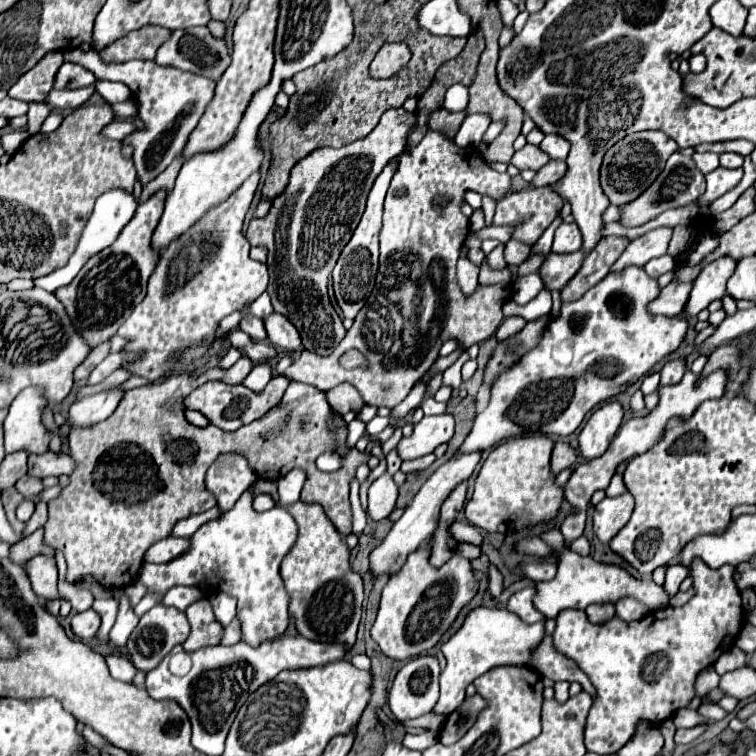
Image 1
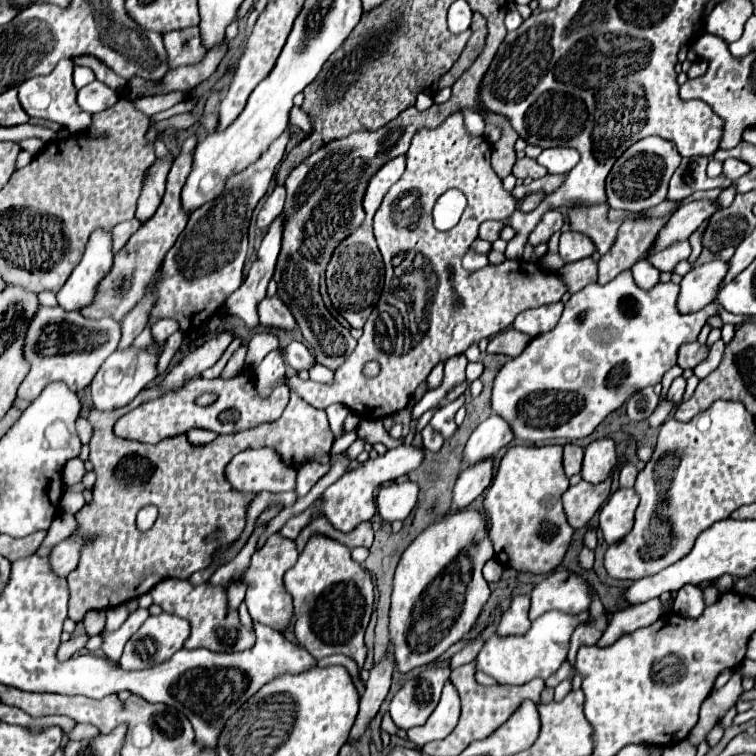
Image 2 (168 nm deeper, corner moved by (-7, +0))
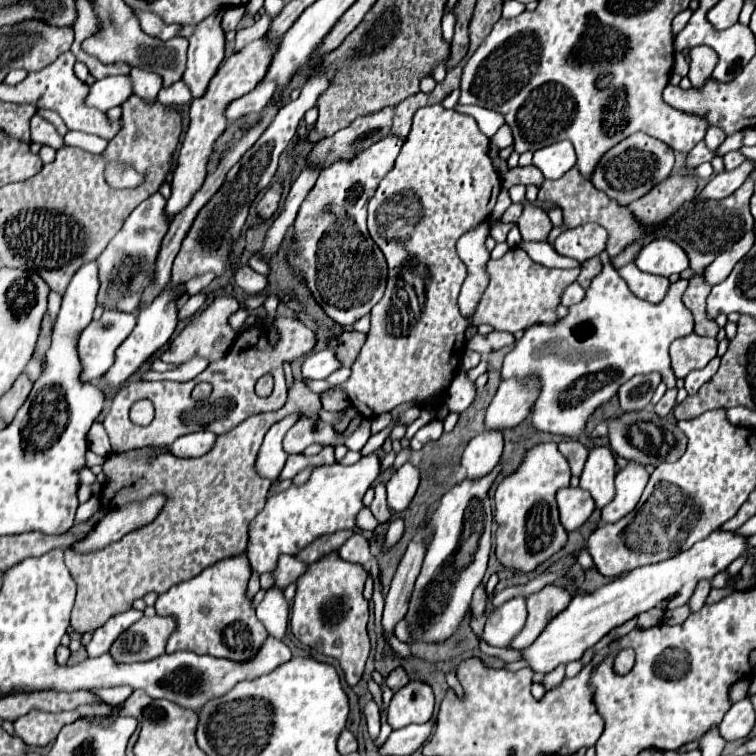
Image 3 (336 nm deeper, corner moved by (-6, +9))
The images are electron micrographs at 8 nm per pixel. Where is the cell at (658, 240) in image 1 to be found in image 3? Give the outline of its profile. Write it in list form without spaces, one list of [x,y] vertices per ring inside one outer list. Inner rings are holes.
[[[747,160],[747,162],[743,162],[739,168],[735,168],[731,172],[721,172],[721,174],[713,176],[713,180],[701,190],[699,198],[701,200],[721,200],[721,198],[727,198],[729,194],[733,194],[745,182],[745,178],[751,172],[751,166],[753,166],[753,162]]]

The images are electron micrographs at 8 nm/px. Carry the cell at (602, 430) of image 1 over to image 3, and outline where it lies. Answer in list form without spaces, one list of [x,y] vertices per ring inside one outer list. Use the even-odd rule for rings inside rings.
[[[597,446],[589,452],[585,468],[581,472],[579,486],[587,490],[593,498],[597,508],[603,508],[605,502],[611,502],[615,496],[615,456],[607,446]]]

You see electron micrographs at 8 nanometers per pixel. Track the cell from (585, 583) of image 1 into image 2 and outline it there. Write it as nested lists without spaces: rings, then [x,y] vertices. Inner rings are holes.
[[[558,569],[532,589],[528,617],[534,621],[552,609],[576,615],[590,607],[590,591],[592,589],[584,579],[566,569]]]

